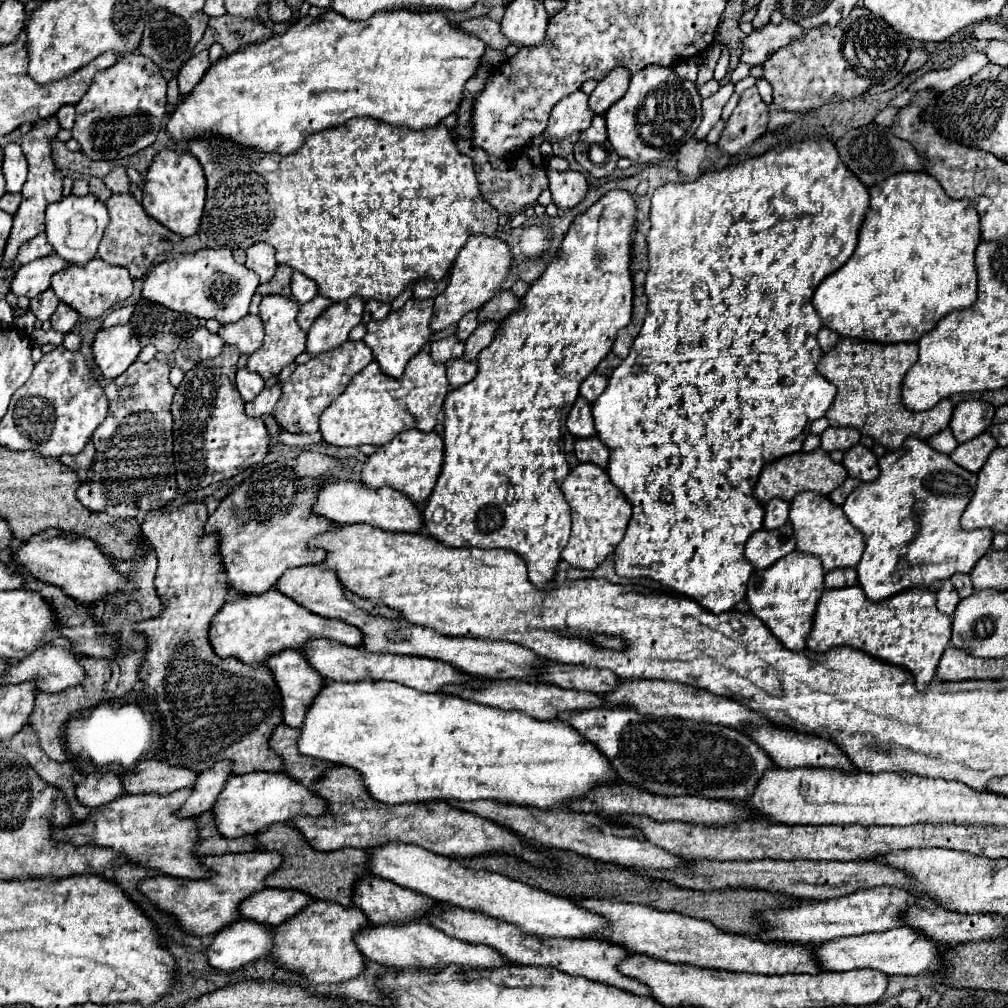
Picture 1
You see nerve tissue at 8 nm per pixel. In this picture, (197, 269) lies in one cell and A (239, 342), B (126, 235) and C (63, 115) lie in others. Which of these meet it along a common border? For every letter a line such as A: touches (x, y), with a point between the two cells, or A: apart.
A: touches (236, 320)
B: touches (156, 264)
C: apart

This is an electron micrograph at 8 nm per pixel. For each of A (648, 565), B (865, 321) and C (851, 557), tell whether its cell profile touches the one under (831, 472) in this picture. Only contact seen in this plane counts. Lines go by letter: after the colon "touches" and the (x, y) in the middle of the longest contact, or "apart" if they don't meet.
A: touches (761, 471)
B: apart
C: touches (809, 490)

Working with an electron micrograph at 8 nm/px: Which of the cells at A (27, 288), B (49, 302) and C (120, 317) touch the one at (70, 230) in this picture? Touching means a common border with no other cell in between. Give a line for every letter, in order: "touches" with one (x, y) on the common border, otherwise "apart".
A: touches (61, 258)
B: apart
C: apart

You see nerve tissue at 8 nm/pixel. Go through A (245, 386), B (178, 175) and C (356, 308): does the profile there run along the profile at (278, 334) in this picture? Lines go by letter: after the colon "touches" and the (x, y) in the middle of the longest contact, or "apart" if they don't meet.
A: touches (255, 372)
B: apart
C: touches (306, 341)

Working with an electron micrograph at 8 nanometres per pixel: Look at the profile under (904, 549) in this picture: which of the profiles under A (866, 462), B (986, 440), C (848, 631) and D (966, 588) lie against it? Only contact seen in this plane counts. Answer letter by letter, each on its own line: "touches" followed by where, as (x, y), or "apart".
A: touches (877, 475)
B: touches (961, 466)
C: touches (891, 595)
D: touches (958, 572)

